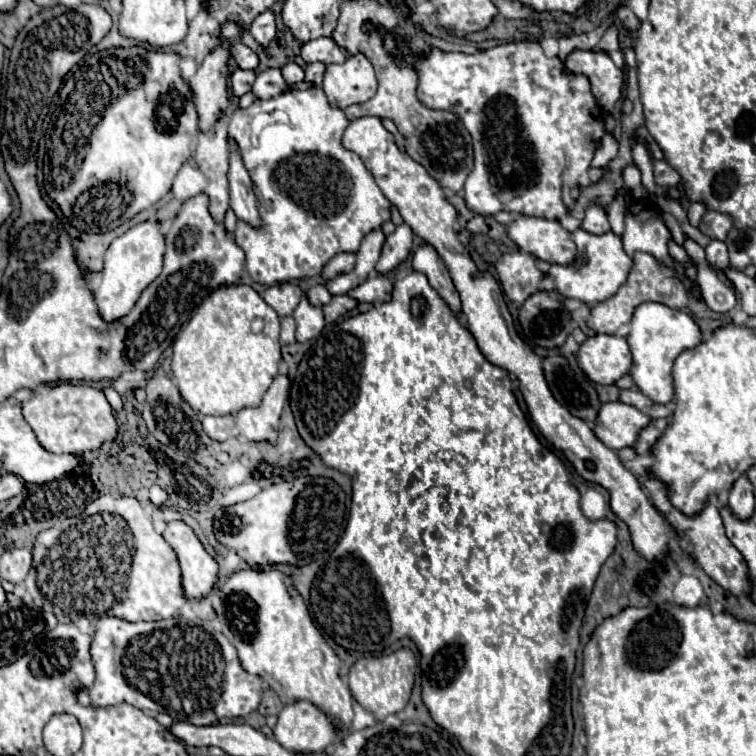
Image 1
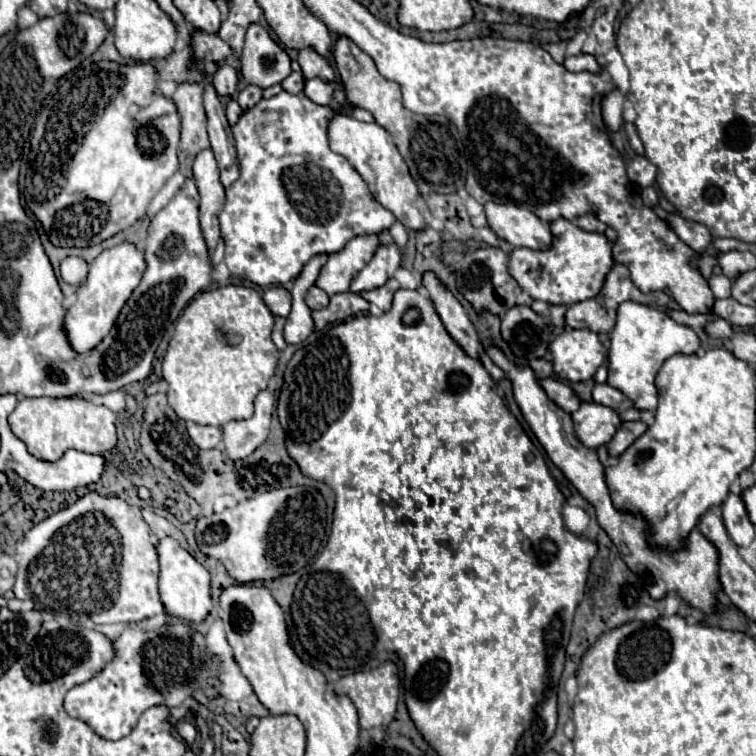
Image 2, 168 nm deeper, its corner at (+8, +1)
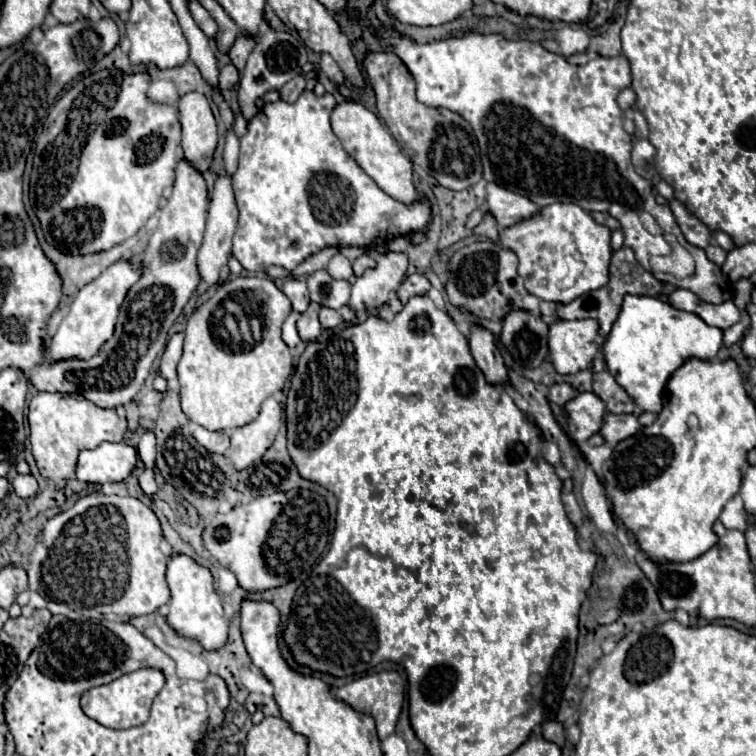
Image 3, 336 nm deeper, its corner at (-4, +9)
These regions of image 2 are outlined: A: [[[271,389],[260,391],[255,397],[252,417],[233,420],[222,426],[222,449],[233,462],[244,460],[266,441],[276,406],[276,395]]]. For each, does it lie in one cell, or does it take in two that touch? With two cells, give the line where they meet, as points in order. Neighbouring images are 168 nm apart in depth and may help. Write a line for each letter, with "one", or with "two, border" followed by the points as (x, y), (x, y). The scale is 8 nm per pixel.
A: one

